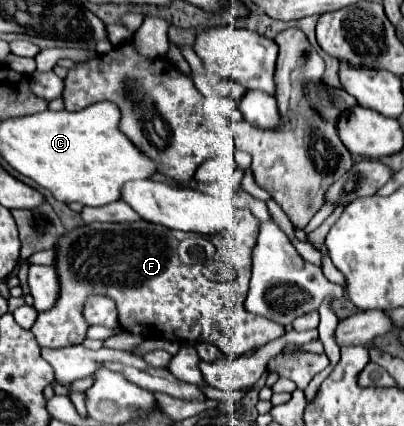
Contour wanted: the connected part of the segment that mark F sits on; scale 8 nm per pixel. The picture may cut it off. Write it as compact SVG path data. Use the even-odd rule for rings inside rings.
M236 210L234 224L228 226L228 230L220 234L212 234L212 244L216 246L216 254L212 258L210 276L206 274L204 266L184 264L178 256L176 248L180 240L190 238L190 232L172 230L172 228L152 224L146 220L122 222L122 224L92 222L92 224L72 228L64 232L56 244L58 246L56 274L60 280L58 300L50 310L38 312L38 318L30 330L36 336L40 346L62 348L62 346L80 344L88 328L82 318L82 306L90 294L102 294L116 302L118 322L124 332L142 334L144 338L164 338L178 344L208 342L208 344L218 346L228 356L240 356L250 348L260 348L266 342L284 334L284 330L280 324L268 318L250 314L244 308L244 298L248 294L250 268L252 268L250 252L252 252L252 242L256 242L256 222L258 218L254 218L250 210Z

